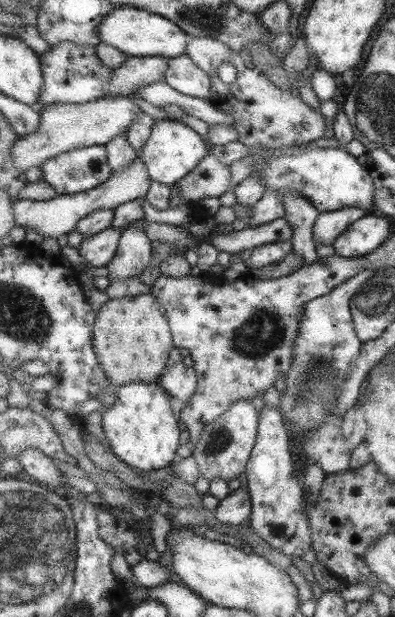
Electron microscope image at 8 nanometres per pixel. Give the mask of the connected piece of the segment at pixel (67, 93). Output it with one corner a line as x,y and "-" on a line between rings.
65,41
61,45
50,47
40,55
40,58
44,64
45,86
37,108
42,109
58,103
86,104
107,97
111,78
113,78
113,69
99,60
95,45

